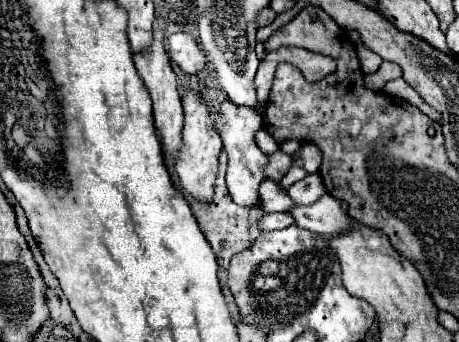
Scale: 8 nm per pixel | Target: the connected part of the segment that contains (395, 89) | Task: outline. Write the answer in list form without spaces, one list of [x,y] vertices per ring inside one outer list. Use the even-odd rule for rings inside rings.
[[[395,79],[395,81],[389,81],[385,87],[385,93],[387,95],[395,95],[395,97],[401,97],[401,99],[405,99],[405,101],[409,101],[411,105],[415,105],[415,107],[419,107],[427,117],[431,117],[433,121],[437,121],[437,123],[441,123],[439,121],[439,115],[433,111],[433,109],[429,109],[429,105],[425,105],[425,101],[421,101],[421,97],[403,81],[403,79]]]

